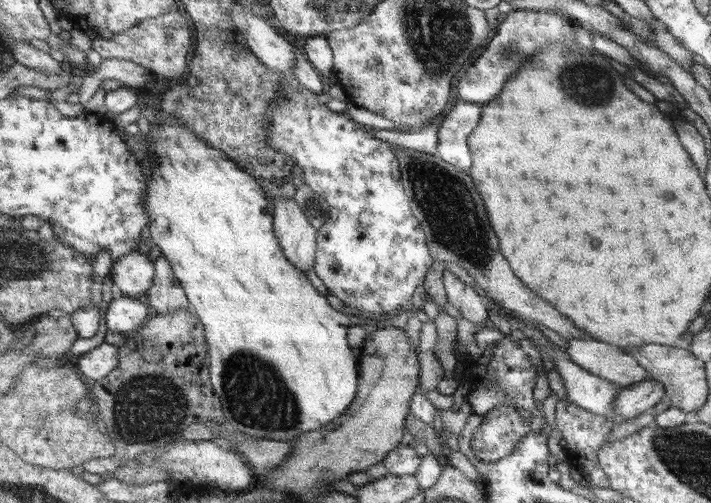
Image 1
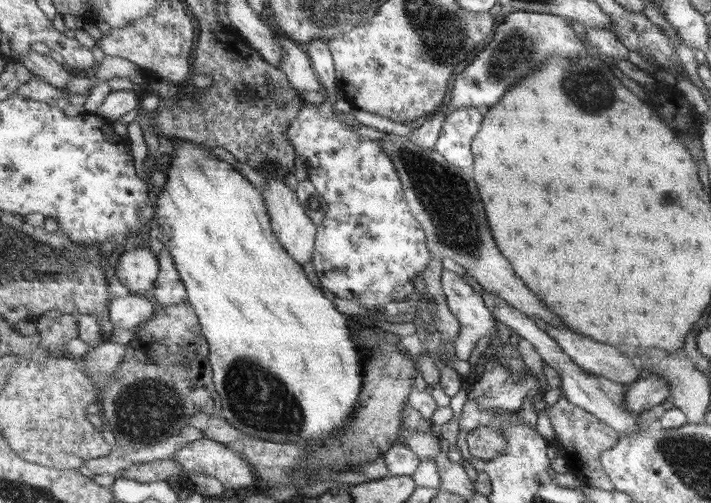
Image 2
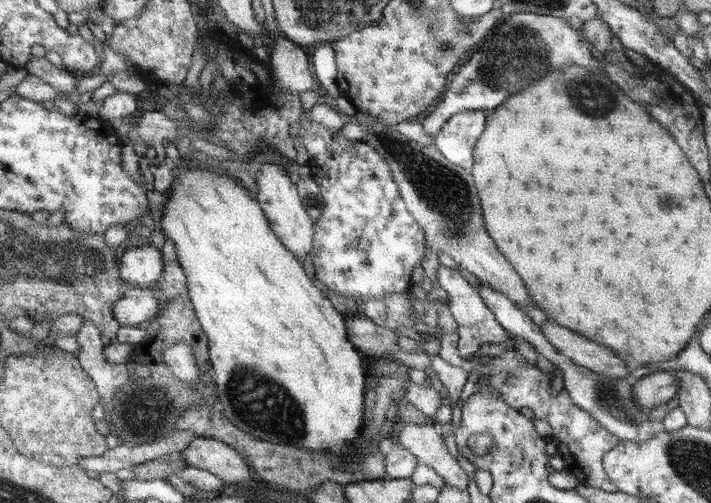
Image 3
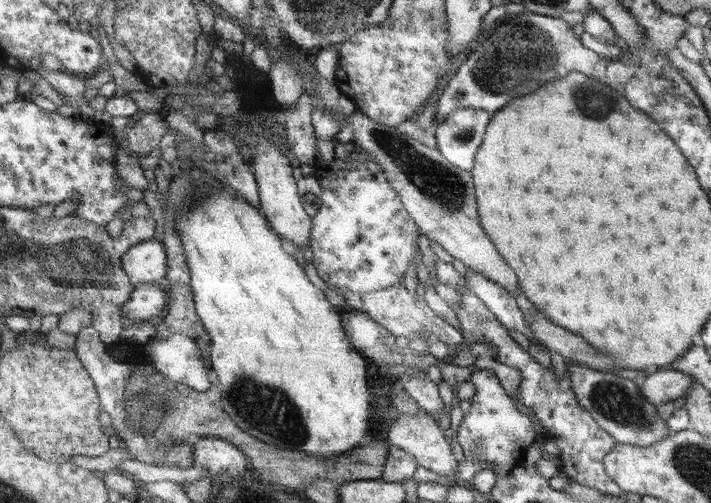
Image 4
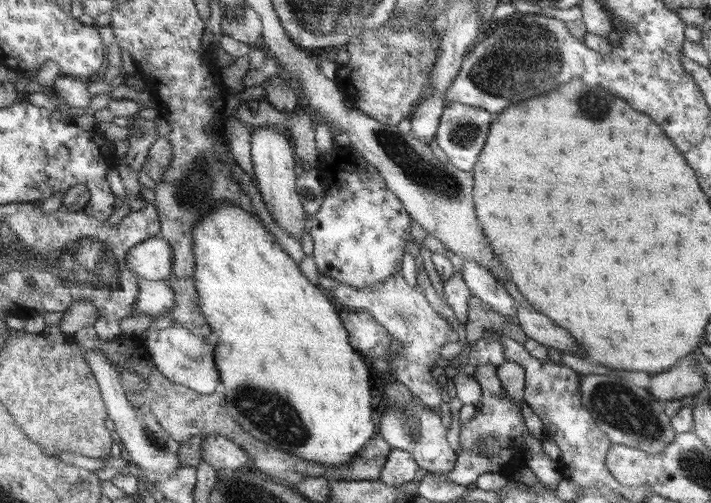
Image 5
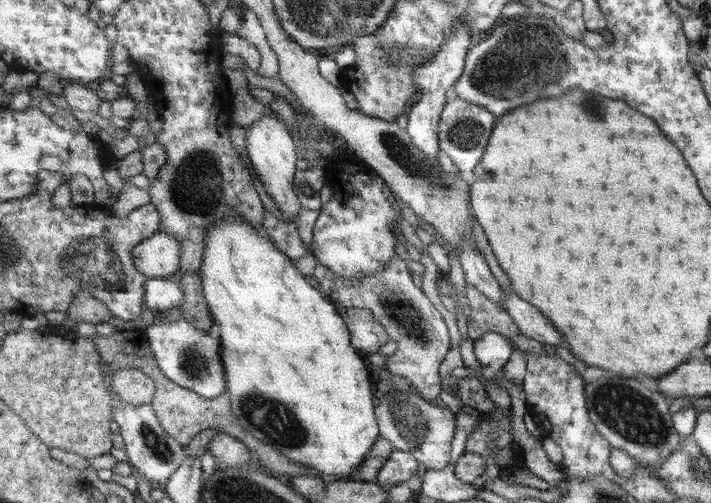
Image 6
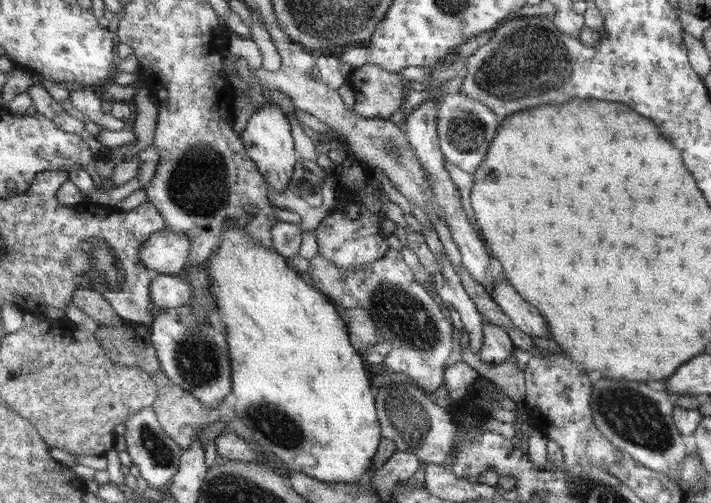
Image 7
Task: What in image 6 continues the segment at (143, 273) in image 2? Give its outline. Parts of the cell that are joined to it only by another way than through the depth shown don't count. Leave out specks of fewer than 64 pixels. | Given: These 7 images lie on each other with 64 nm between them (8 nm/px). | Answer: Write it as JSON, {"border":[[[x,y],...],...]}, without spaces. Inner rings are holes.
{"border":[[[161,230],[133,250],[133,261],[147,278],[177,277],[181,268],[181,243]]]}

